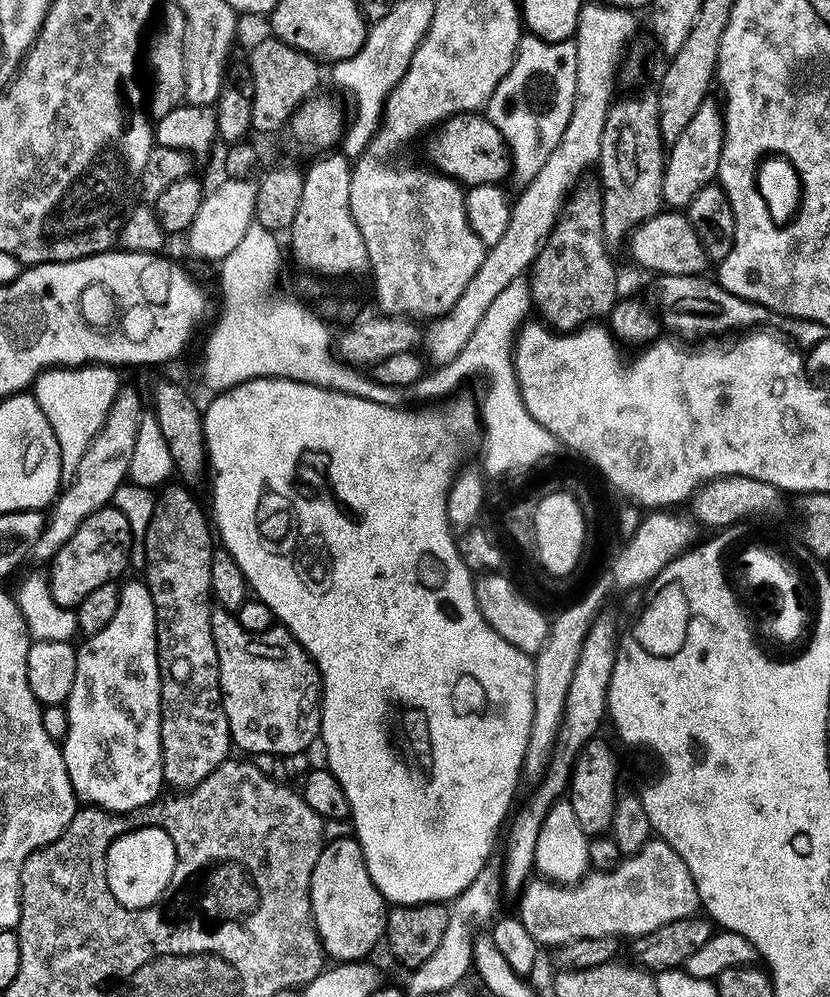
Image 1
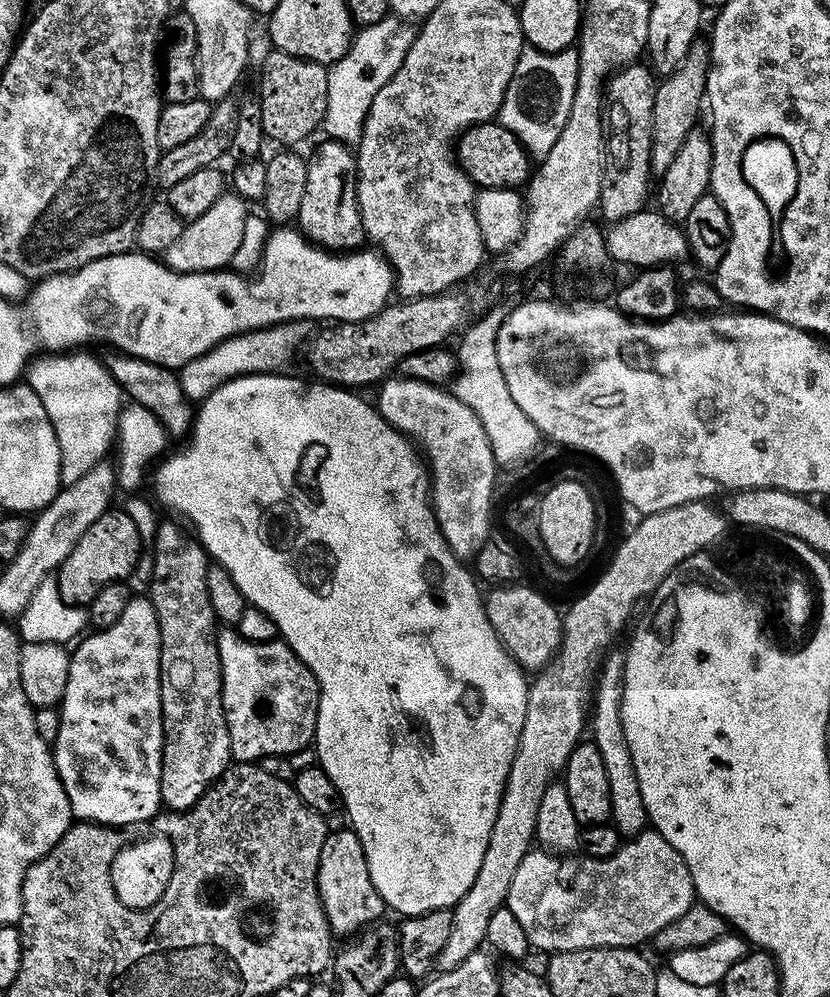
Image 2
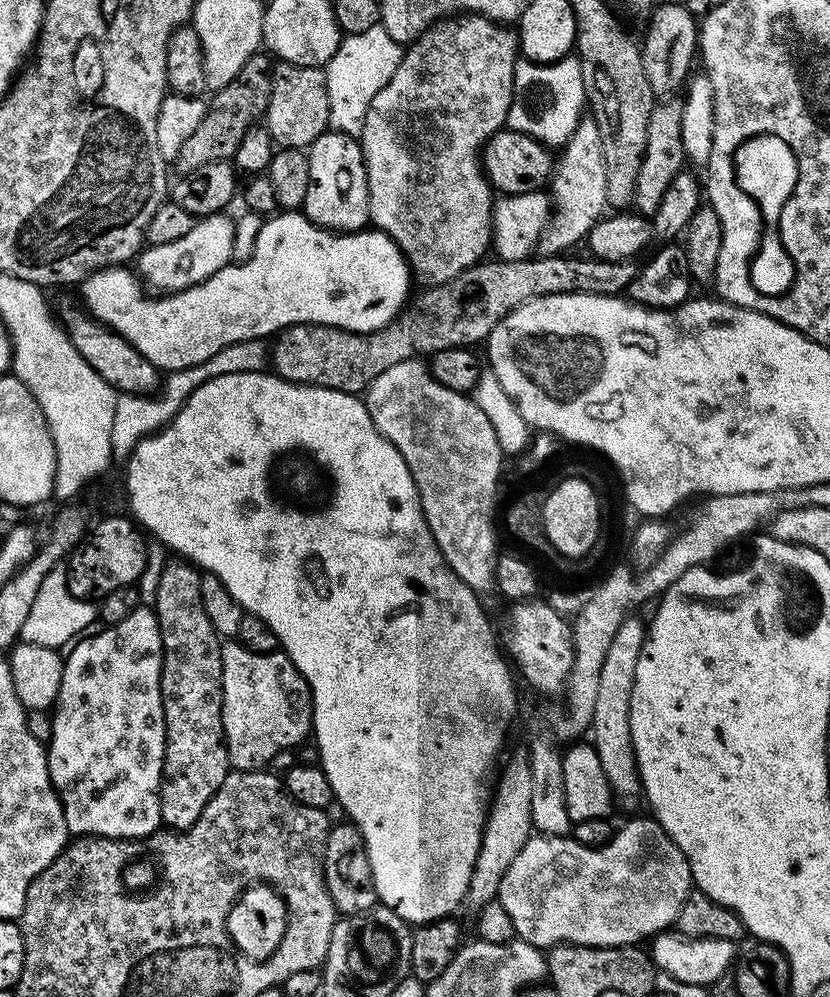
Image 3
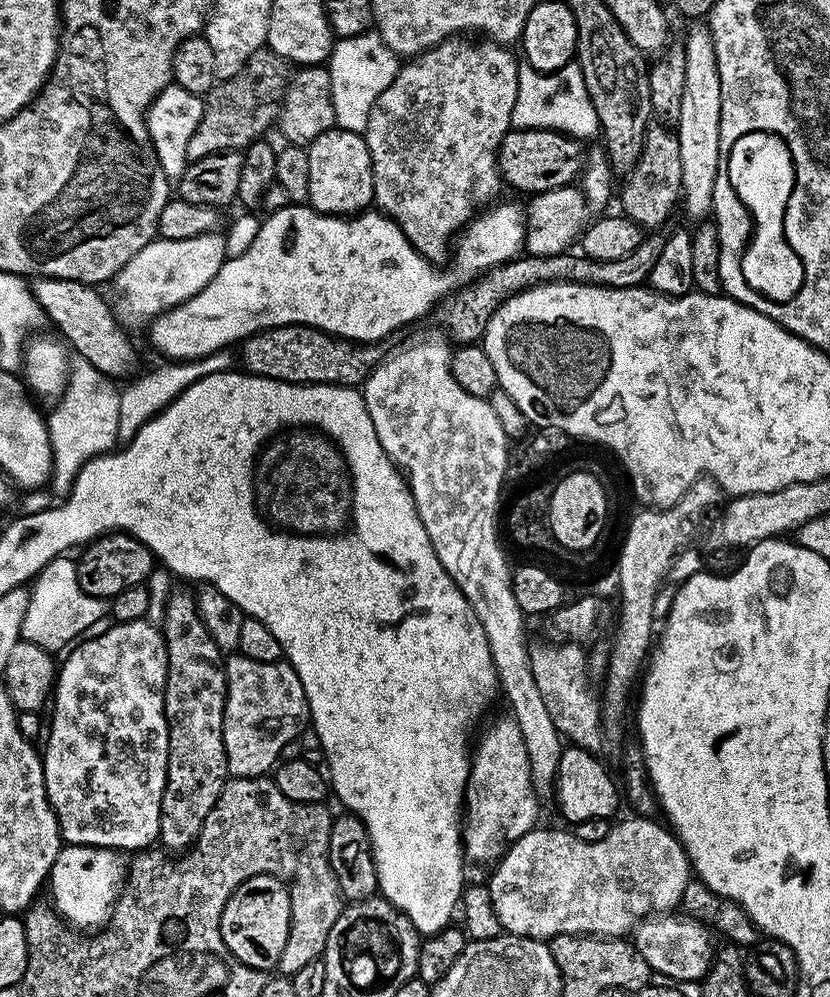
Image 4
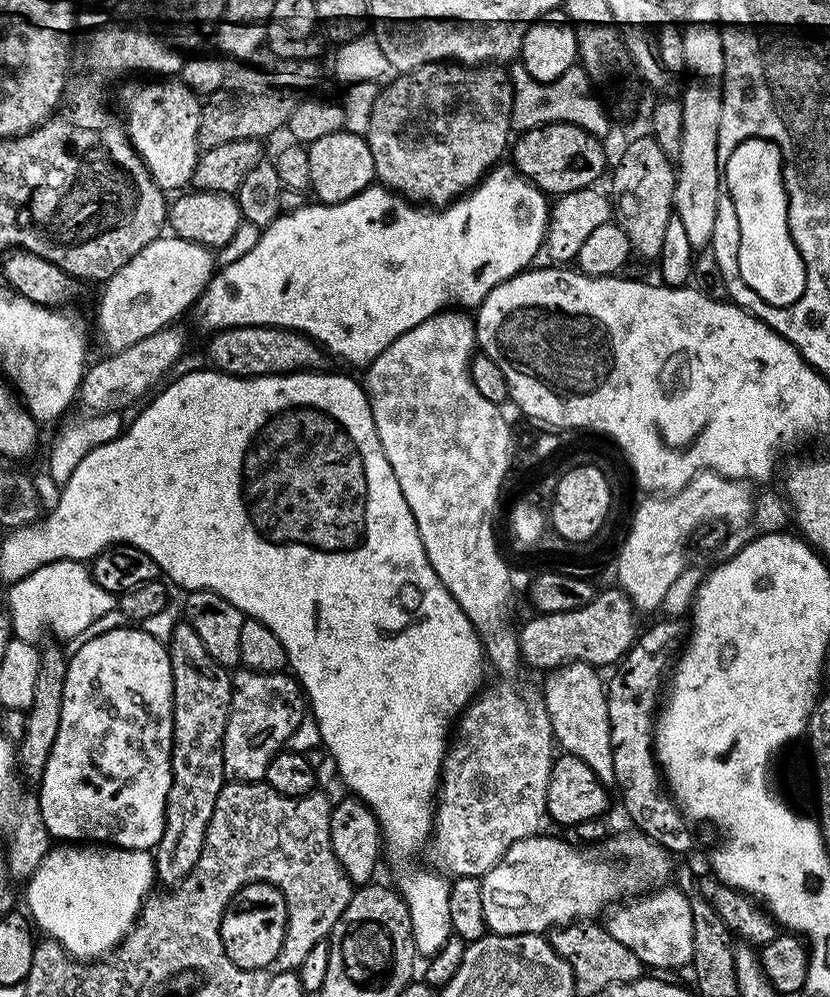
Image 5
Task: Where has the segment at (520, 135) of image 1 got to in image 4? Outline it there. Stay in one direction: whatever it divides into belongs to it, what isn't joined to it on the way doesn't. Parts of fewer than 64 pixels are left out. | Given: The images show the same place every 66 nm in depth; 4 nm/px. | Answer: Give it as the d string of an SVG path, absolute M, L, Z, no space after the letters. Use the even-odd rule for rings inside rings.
M574 60L554 72L538 72L526 62L519 63L518 96L512 125L515 128L554 129L579 140L599 133L597 111L590 102L580 64Z

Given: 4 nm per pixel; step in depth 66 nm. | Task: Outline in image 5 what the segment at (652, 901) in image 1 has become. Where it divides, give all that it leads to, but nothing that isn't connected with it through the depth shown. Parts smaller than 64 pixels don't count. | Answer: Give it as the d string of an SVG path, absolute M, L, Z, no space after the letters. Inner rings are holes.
M635 830L627 831L617 840L609 839L606 844L609 854L614 859L620 860L620 864L616 860L607 860L604 856L591 856L588 853L591 851L575 843L567 844L564 840L555 840L552 836L544 836L545 834L528 836L522 842L514 842L514 846L506 850L504 857L483 876L480 882L482 918L486 918L488 932L493 936L517 936L531 932L544 934L562 924L596 918L600 911L603 913L609 906L623 901L620 900L623 896L632 898L645 890L655 890L667 885L671 881L668 879L671 876L673 879L674 876L673 857L644 833Z

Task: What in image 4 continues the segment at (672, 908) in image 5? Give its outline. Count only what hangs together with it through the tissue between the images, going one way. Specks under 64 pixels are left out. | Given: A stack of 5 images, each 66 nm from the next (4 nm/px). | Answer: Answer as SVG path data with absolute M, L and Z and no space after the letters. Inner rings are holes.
M657 914L640 921L634 929L634 943L638 954L646 958L657 977L669 976L669 981L703 980L712 965L713 937L703 924L683 914ZM677 915L677 916L676 916ZM636 936L636 937L635 937ZM709 936L709 937L708 937Z

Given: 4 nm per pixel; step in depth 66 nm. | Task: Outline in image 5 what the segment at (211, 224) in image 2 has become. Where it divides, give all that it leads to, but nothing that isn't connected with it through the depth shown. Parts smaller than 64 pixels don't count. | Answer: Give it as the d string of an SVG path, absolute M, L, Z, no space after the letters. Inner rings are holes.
M161 234L150 246L142 246L122 270L103 285L100 309L96 312L96 328L109 353L120 352L134 342L142 342L150 334L169 327L188 307L195 305L212 281L214 252L201 244L186 242L171 234Z

